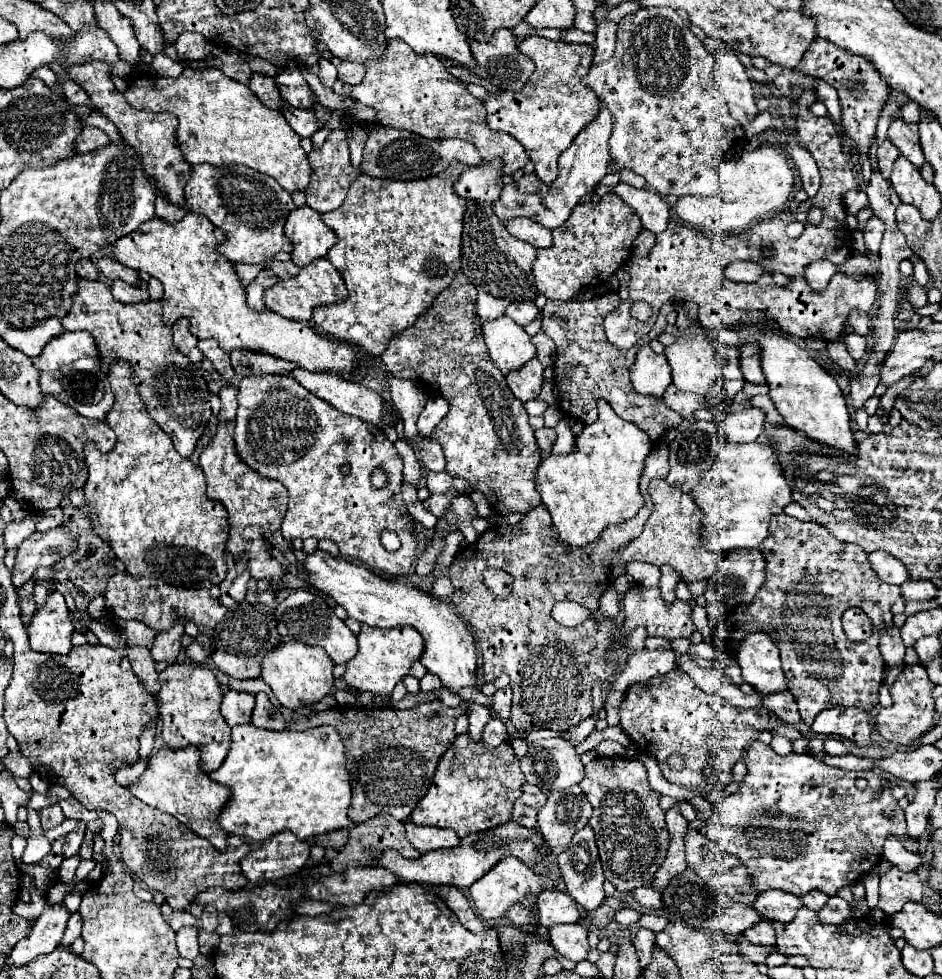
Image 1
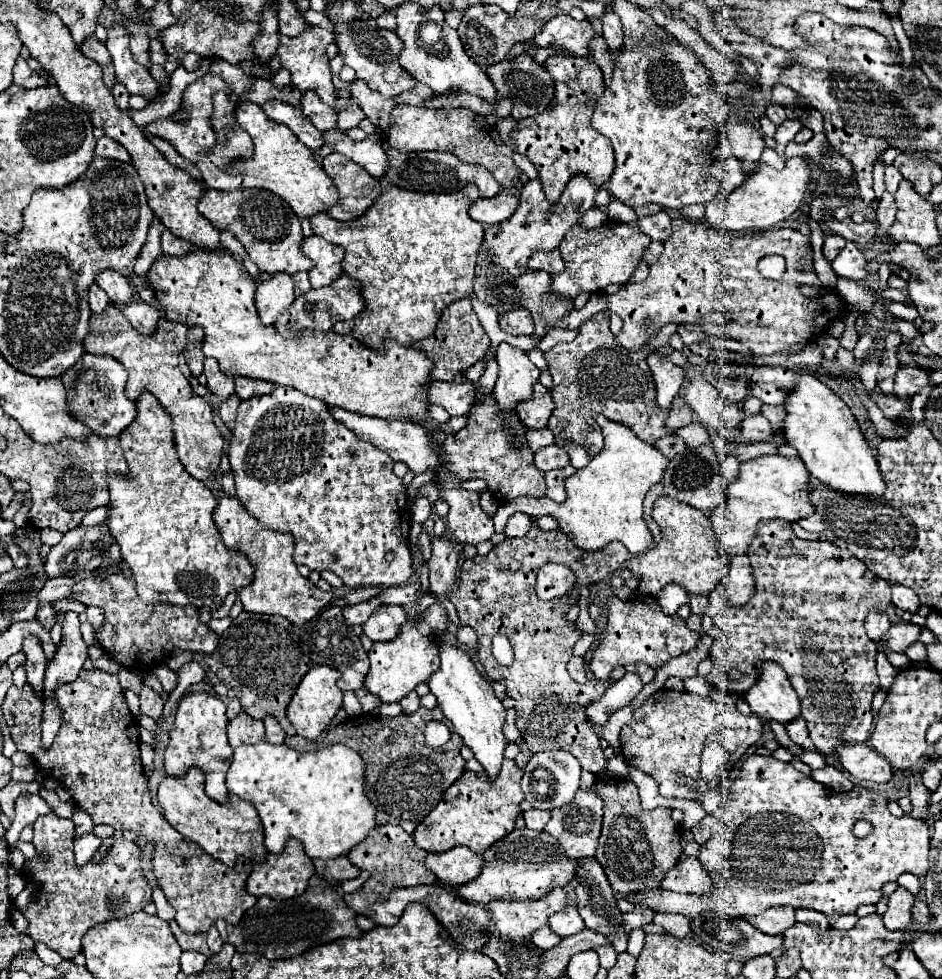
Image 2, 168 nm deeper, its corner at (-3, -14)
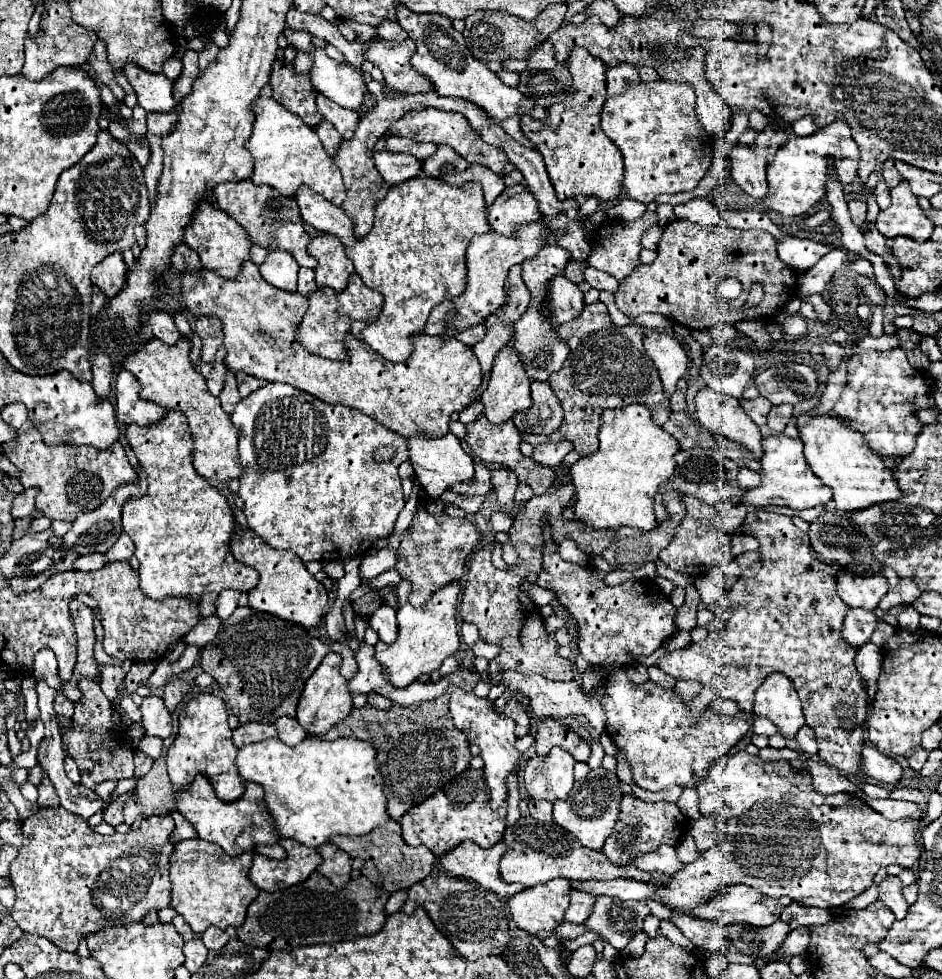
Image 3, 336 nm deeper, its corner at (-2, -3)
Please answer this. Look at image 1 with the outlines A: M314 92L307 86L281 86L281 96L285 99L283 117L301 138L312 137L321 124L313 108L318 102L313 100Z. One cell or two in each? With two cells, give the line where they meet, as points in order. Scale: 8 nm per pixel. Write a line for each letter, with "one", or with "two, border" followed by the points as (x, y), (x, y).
A: two, border (286, 104), (289, 103), (295, 107), (312, 109)

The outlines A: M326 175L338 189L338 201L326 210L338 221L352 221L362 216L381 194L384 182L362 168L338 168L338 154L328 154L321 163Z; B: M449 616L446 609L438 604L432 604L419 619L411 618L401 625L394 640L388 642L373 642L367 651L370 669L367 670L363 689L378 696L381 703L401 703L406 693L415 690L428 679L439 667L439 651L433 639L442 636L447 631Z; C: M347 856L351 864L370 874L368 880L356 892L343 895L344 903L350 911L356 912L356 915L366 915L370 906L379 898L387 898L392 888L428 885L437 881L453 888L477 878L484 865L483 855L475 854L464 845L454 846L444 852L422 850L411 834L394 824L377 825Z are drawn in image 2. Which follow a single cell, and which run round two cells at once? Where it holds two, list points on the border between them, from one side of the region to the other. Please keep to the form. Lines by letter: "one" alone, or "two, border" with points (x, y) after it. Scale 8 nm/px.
A: one
B: one
C: two, border (427, 852), (424, 864), (439, 880)

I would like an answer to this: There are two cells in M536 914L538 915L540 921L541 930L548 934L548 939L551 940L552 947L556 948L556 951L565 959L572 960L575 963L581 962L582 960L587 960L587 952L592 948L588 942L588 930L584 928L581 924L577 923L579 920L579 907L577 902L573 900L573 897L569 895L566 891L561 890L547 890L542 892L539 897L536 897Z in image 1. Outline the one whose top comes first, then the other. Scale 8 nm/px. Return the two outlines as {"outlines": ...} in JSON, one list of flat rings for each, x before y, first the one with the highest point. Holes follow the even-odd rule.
{"outlines":[[[547,890,535,899,536,914,543,931,558,924,577,923,579,920,580,908,567,891]],[[578,923,558,924,548,930,552,947,565,959,575,963,587,960,587,952,592,948,588,942,588,930]]]}

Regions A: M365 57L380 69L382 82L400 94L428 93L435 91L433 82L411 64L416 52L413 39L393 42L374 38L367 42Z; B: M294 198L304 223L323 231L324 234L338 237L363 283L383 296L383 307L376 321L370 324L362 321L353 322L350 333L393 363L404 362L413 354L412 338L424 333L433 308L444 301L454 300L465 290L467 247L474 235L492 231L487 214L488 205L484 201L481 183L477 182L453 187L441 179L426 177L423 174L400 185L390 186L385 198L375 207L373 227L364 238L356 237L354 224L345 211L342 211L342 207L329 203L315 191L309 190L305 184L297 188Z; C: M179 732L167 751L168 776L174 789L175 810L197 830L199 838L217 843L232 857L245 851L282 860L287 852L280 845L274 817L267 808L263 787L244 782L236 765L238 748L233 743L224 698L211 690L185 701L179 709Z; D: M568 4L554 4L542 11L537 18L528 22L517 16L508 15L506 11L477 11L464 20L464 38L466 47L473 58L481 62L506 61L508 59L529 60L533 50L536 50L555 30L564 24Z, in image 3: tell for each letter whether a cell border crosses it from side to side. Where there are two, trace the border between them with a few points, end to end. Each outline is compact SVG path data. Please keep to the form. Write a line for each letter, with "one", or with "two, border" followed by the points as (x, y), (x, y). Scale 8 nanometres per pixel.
A: one
B: one
C: two, border (244, 782), (244, 791), (231, 802), (219, 799), (202, 774), (185, 790), (175, 793)
D: one

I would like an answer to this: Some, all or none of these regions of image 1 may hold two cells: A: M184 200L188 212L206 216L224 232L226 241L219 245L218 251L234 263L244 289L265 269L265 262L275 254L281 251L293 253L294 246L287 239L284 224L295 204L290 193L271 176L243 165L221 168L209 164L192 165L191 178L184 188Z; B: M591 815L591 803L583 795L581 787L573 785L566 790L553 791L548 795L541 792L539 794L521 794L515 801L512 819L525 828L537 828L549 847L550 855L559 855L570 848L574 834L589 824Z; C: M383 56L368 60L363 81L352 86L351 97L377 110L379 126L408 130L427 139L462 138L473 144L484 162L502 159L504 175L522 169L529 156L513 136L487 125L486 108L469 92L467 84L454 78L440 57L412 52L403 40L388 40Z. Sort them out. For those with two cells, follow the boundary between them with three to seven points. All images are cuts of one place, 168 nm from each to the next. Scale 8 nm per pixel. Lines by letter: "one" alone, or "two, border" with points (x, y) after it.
A: two, border (234, 263), (246, 261), (248, 263), (259, 263), (264, 267)
B: two, border (546, 795), (545, 802), (536, 813), (537, 827)
C: one

